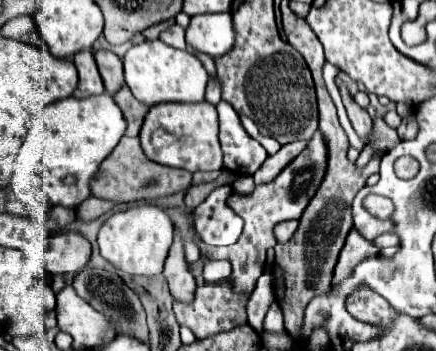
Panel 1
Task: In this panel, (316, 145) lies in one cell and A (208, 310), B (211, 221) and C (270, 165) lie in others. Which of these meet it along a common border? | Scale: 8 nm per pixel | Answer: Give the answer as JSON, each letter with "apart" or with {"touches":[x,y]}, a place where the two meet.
{"A":{"touches":[236,289]},"B":{"touches":[217,246]},"C":{"touches":[286,165]}}

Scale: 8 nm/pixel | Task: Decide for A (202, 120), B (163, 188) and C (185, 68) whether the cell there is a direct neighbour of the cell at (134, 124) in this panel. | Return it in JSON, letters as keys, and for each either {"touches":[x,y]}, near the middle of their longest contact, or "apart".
{"A":{"touches":[143,121]},"B":{"touches":[131,136]},"C":{"touches":[136,97]}}

